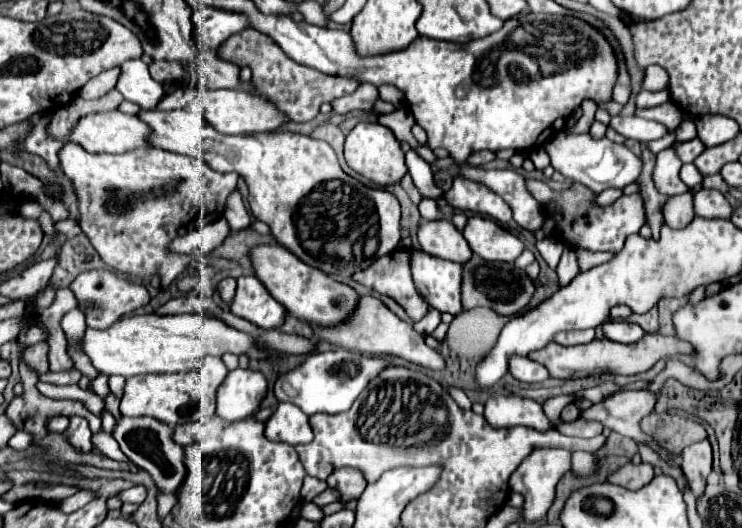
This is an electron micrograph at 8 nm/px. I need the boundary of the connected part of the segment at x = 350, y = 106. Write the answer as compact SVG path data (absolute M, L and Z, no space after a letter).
M362 83L354 93L332 101L332 109L334 113L348 113L354 109L370 111L376 99L378 99L378 89L372 83Z

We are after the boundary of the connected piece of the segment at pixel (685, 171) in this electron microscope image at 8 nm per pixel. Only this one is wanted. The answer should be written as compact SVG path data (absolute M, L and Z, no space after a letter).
M692 163L682 165L682 169L680 169L680 179L682 179L688 187L700 187L700 185L702 185L702 175L700 175L698 169L694 169Z

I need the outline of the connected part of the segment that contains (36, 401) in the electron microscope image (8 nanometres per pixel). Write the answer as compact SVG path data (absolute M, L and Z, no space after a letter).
M20 353L20 375L22 375L22 385L24 385L24 395L22 397L14 397L14 401L8 405L6 413L8 417L12 419L12 423L18 427L18 429L26 429L34 435L34 441L40 441L42 437L48 435L48 429L46 429L46 423L50 417L54 415L66 415L66 417L72 417L72 415L82 415L88 419L90 423L90 429L96 433L100 431L100 419L90 415L90 411L86 411L86 407L80 403L80 401L72 401L72 399L50 399L50 397L44 397L42 393L36 391L36 383L38 383L38 373L28 367L22 359L22 353Z

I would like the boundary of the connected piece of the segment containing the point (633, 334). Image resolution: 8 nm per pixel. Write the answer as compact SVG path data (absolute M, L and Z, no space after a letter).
M604 321L602 323L602 333L606 339L618 341L618 343L636 343L640 337L644 337L644 329L640 325L628 323L628 321Z

